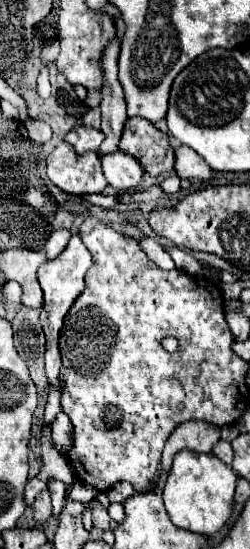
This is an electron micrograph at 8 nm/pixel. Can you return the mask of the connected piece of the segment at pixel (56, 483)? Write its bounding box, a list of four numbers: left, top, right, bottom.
[48,480,66,518]

